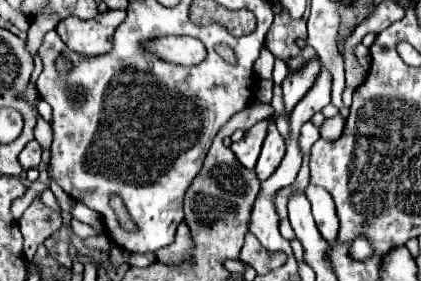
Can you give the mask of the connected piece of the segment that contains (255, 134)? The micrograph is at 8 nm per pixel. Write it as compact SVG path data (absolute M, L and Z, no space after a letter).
M267 120L257 122L251 130L247 130L247 134L239 142L231 144L231 150L235 152L237 160L245 168L255 168L259 152L261 152L261 144L265 140L265 134L267 134Z

